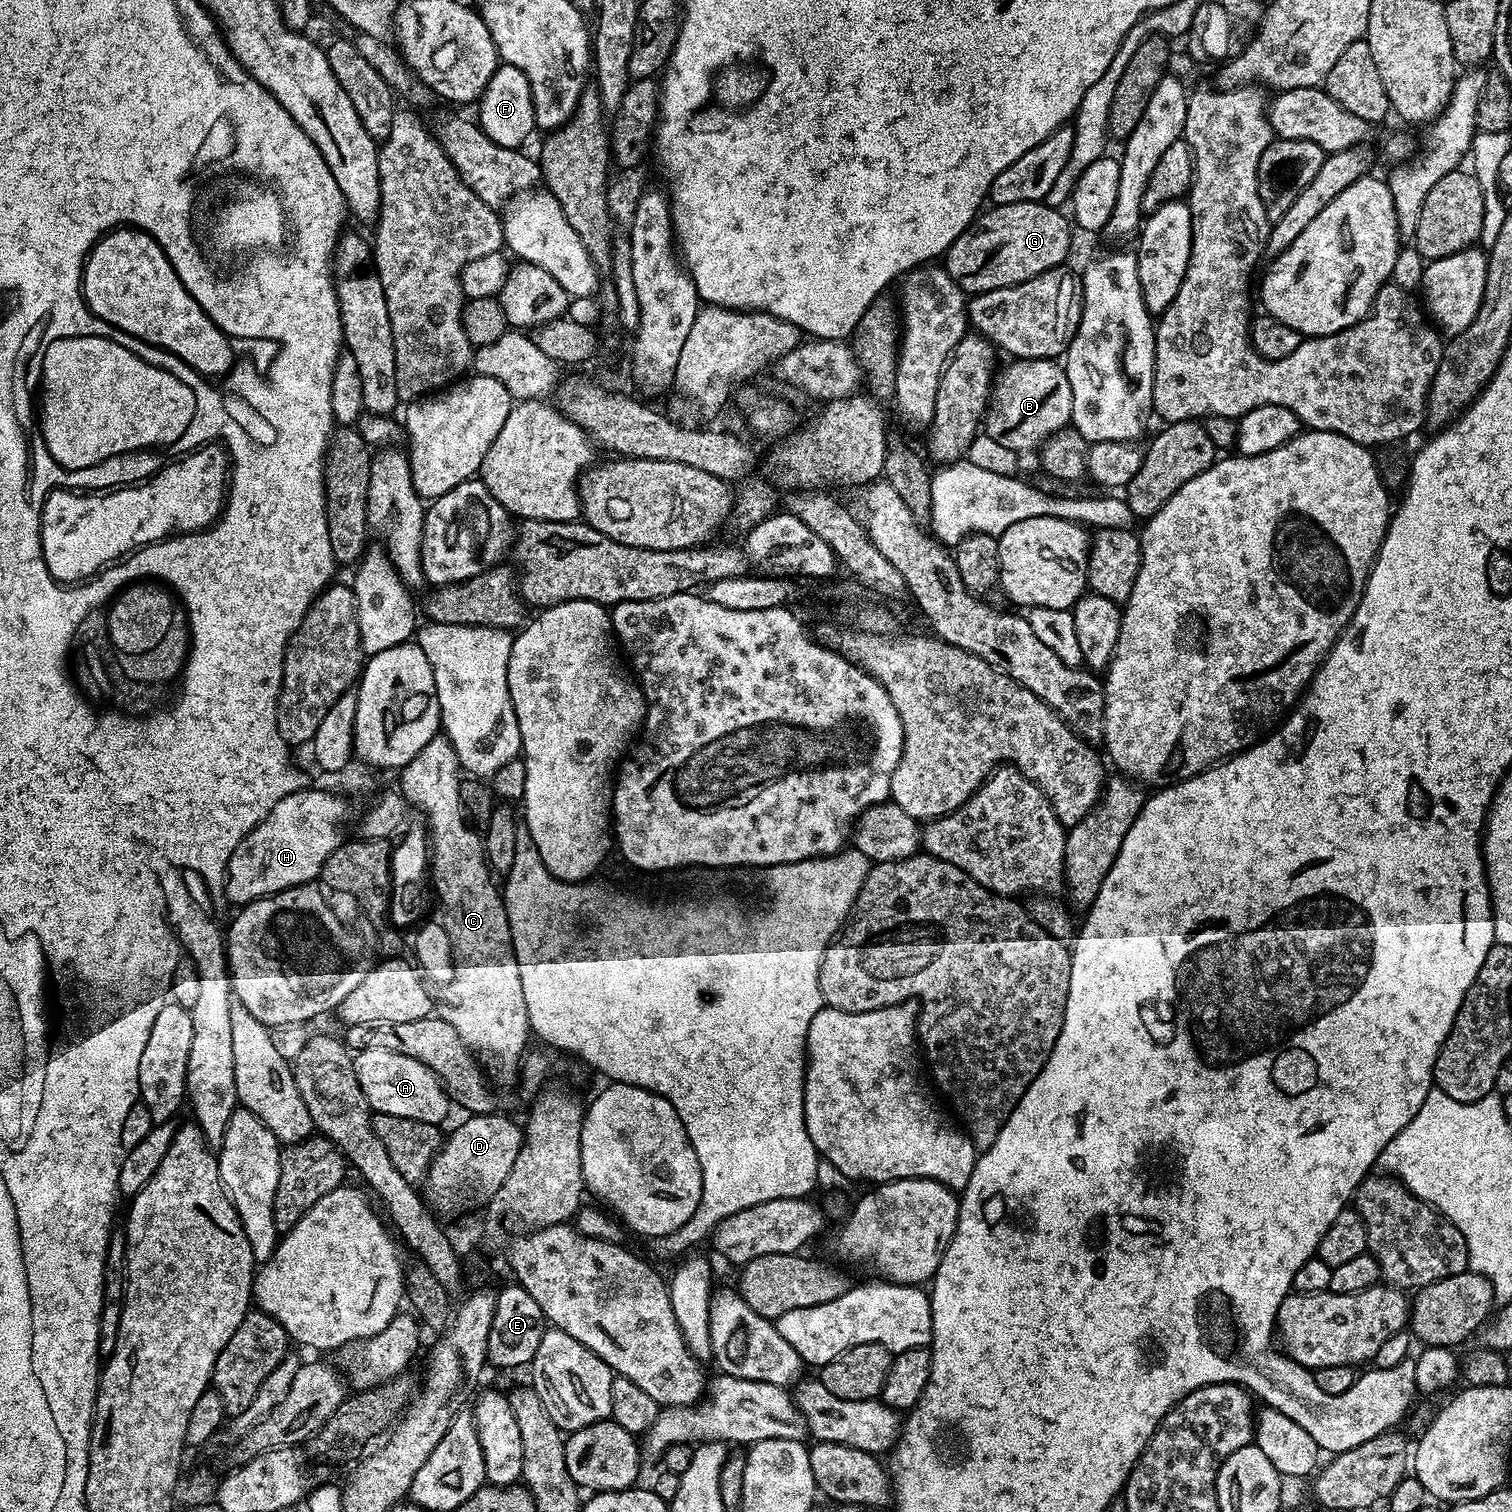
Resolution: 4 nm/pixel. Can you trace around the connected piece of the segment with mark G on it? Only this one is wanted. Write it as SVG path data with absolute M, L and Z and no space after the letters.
M1045 201L998 204L989 209L977 215L944 255L945 271L967 295L1017 285L1066 262L1072 224L1061 209Z

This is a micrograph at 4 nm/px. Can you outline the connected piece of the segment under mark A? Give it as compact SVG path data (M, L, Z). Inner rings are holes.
M367 1048L354 1056L358 1085L373 1113L398 1114L398 1118L414 1118L418 1122L443 1125L448 1116L450 1101L439 1076L422 1062L394 1054L394 1050Z

